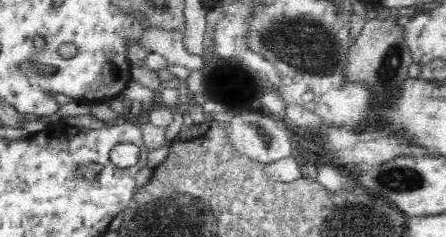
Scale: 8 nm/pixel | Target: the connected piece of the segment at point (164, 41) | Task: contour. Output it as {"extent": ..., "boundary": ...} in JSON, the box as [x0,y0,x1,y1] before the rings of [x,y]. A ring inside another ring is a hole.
{"extent":[143,27,206,70],"boundary":[[[156,27],[150,29],[145,36],[143,47],[152,48],[156,53],[164,56],[169,63],[182,65],[189,70],[204,70],[206,62],[202,56],[187,51],[182,43],[182,28]]]}

